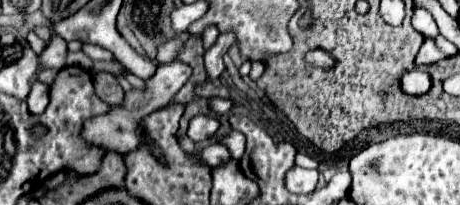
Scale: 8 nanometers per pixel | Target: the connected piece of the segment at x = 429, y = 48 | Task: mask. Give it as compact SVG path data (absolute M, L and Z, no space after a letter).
M426 39L424 45L422 45L422 49L420 49L420 53L418 53L418 57L416 57L416 63L418 63L418 65L430 65L430 63L434 63L434 61L440 61L442 57L444 57L444 55L442 55L442 51L436 47L434 39Z

